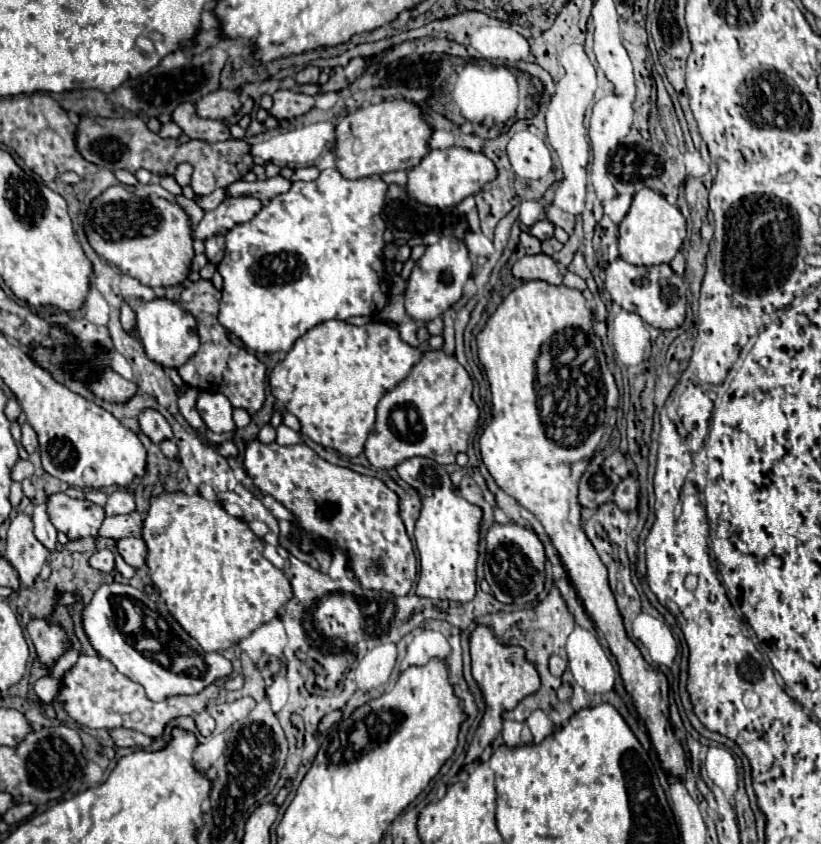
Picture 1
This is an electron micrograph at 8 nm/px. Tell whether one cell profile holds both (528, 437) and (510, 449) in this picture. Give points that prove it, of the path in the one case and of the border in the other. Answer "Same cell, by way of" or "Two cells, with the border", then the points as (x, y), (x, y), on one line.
Same cell, by way of (523, 451)

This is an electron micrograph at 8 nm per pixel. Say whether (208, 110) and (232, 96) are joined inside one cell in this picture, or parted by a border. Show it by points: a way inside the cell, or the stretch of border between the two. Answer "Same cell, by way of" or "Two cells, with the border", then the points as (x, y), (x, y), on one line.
Same cell, by way of (213, 110)

